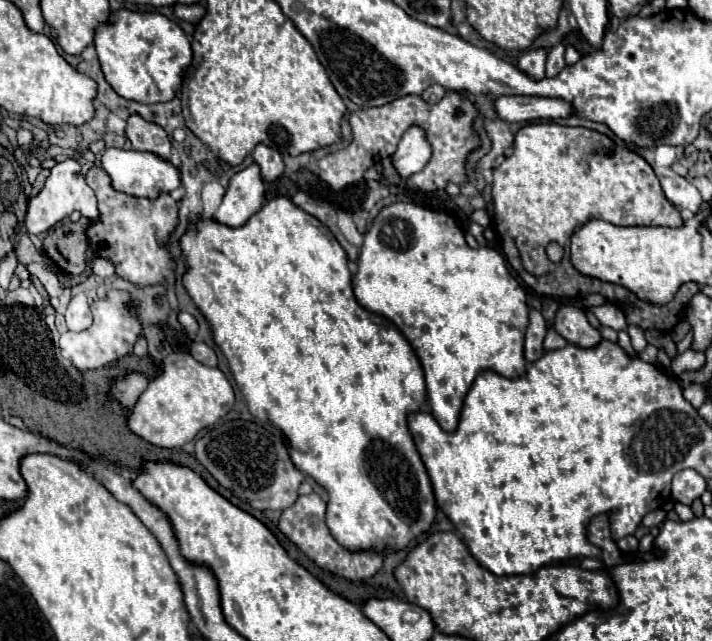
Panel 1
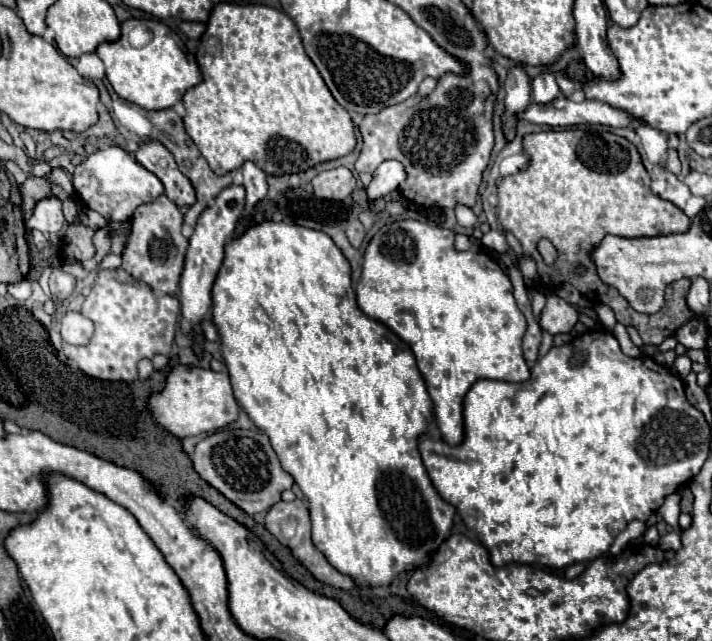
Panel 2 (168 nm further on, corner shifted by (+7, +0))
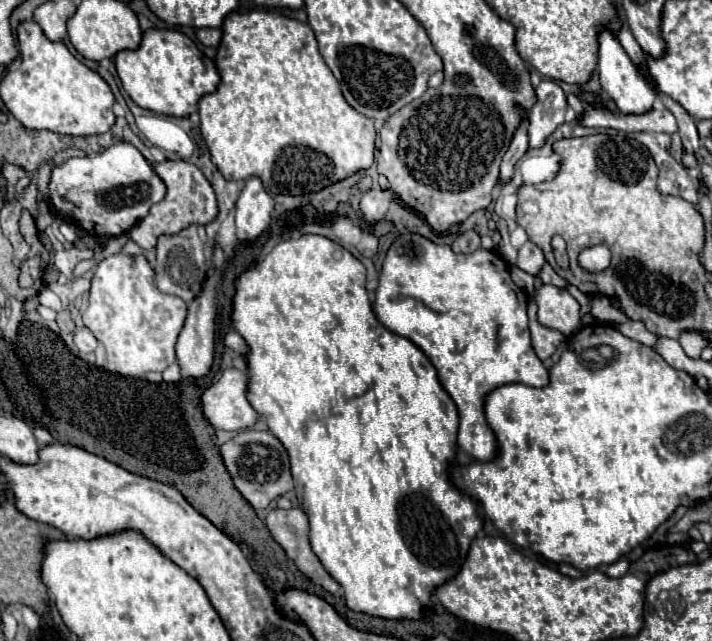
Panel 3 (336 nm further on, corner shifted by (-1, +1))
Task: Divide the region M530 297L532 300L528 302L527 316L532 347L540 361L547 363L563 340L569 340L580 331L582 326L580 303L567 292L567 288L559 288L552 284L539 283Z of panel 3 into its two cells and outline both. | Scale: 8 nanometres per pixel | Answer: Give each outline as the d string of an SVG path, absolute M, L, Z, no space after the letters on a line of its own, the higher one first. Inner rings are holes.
M539 283L531 299L537 306L537 322L550 329L561 331L567 340L581 329L580 303L567 292L567 288Z
M529 300L527 306L528 327L530 329L530 336L532 347L535 354L539 357L540 361L547 363L550 357L555 353L555 350L563 342L567 340L566 335L556 329L545 327L537 322L536 316L537 306L535 302Z

